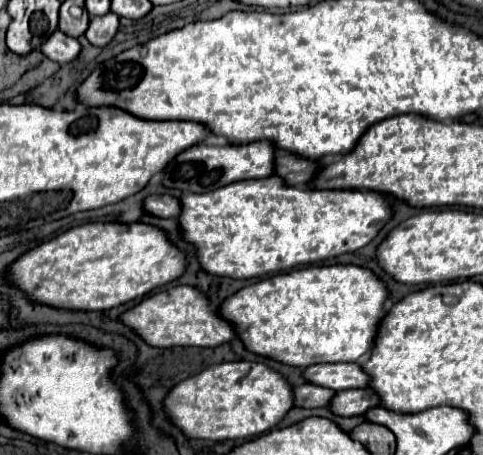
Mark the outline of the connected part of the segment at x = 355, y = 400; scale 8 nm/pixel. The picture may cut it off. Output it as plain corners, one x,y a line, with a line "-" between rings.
371,387
337,391
331,401
331,411
341,417
363,415
373,407
379,407
379,395

